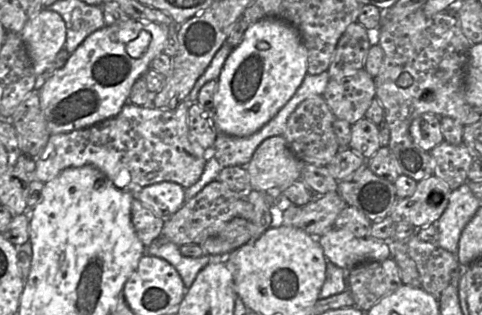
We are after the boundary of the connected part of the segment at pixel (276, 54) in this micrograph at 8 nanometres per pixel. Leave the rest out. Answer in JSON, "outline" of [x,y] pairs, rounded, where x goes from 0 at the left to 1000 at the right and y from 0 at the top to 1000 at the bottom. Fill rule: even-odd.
{"outline":[[[566,54],[519,76],[450,251],[444,352],[454,422],[510,435],[537,416],[612,298],[639,232],[637,210],[637,156],[604,76]]]}

